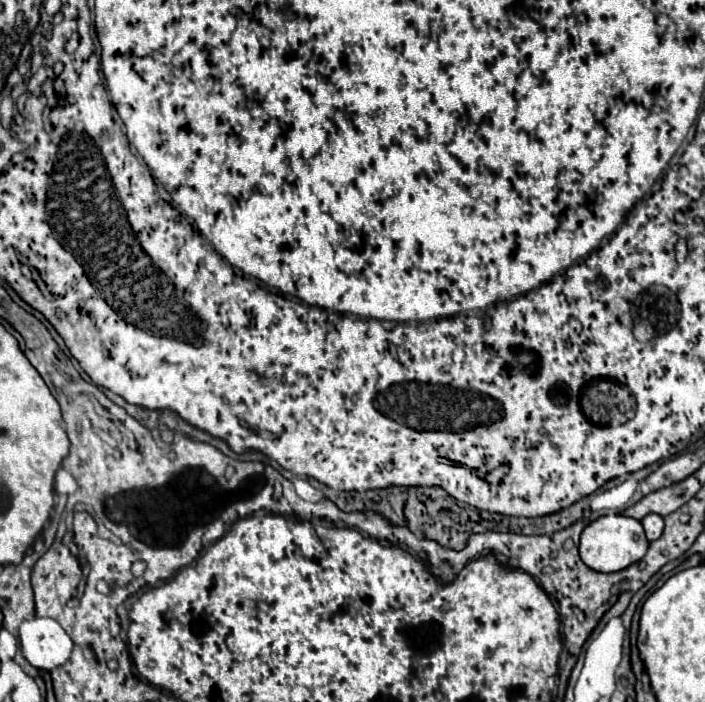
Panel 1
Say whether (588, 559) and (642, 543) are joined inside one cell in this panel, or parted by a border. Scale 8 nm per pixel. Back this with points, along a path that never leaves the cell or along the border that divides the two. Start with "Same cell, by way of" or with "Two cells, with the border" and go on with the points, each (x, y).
Same cell, by way of (597, 543), (634, 549)

